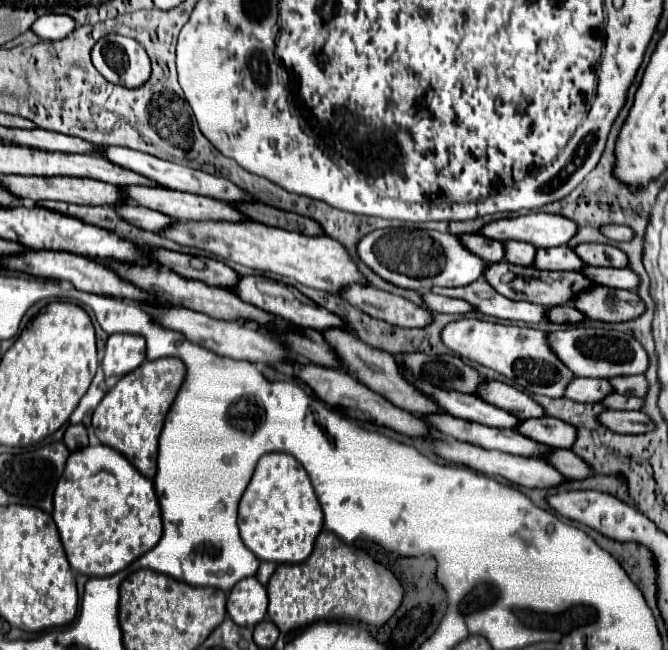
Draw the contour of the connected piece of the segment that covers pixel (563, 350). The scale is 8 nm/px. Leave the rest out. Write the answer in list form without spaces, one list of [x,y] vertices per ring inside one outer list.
[[[571,327],[565,331],[547,333],[547,343],[557,359],[575,377],[617,377],[617,375],[641,375],[647,369],[645,349],[627,333],[593,329],[593,327]]]

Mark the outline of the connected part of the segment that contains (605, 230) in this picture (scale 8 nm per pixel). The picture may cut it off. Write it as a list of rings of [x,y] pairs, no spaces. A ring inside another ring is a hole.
[[[601,225],[601,233],[611,241],[629,241],[633,237],[633,231],[623,225]]]

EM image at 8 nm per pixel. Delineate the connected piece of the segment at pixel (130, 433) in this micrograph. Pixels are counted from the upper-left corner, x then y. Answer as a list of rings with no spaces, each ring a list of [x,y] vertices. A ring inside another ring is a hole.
[[[177,357],[145,361],[133,373],[127,373],[117,385],[105,393],[103,401],[93,413],[93,431],[97,439],[119,451],[129,463],[147,479],[155,477],[157,471],[157,439],[163,427],[163,419],[183,383],[185,365]]]

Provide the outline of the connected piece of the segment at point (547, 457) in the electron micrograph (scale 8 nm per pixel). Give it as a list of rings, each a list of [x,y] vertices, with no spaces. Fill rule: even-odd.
[[[549,447],[549,451],[543,455],[543,461],[553,465],[565,477],[589,477],[591,475],[591,469],[585,465],[585,461],[581,461],[581,457],[575,457],[571,449]]]

